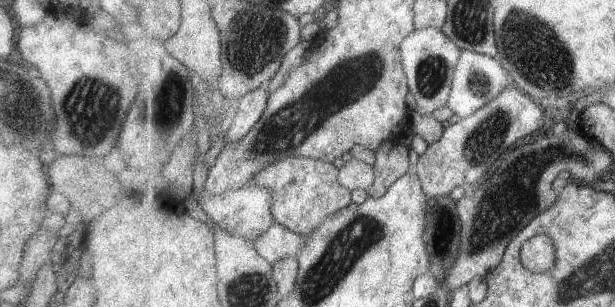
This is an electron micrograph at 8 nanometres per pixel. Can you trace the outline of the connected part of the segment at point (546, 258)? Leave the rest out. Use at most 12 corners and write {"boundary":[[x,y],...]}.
{"boundary":[[547,234],[520,249],[525,268],[549,272],[555,244]]}

